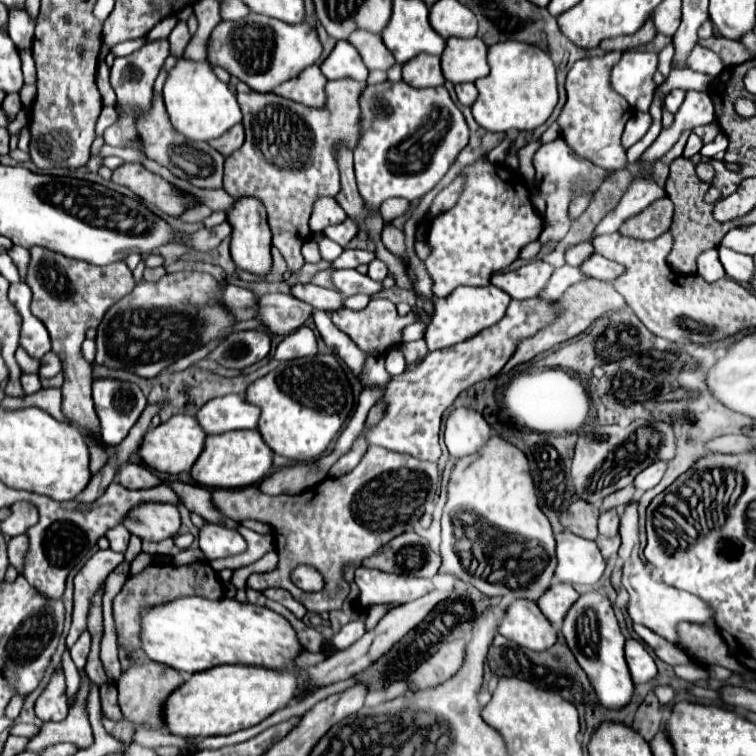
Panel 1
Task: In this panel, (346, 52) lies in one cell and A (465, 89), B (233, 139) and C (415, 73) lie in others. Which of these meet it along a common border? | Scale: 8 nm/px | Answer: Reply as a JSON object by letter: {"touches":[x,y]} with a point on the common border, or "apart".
{"A":"apart","B":"apart","C":"apart"}

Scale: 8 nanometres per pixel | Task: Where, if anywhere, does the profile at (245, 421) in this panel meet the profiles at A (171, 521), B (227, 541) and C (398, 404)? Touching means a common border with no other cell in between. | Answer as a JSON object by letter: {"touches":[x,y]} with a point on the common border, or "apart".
{"A":"apart","B":"apart","C":"apart"}

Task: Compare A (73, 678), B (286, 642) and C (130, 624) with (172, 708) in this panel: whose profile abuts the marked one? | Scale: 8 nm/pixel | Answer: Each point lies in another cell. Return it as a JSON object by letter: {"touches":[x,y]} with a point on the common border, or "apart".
{"A":"apart","B":{"touches":[241,664]},"C":"apart"}

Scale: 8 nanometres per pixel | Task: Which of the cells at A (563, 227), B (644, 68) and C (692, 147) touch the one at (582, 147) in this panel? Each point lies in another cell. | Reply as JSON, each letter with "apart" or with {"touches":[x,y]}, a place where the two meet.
{"A":{"touches":[582,156]},"B":{"touches":[616,90]},"C":"apart"}

